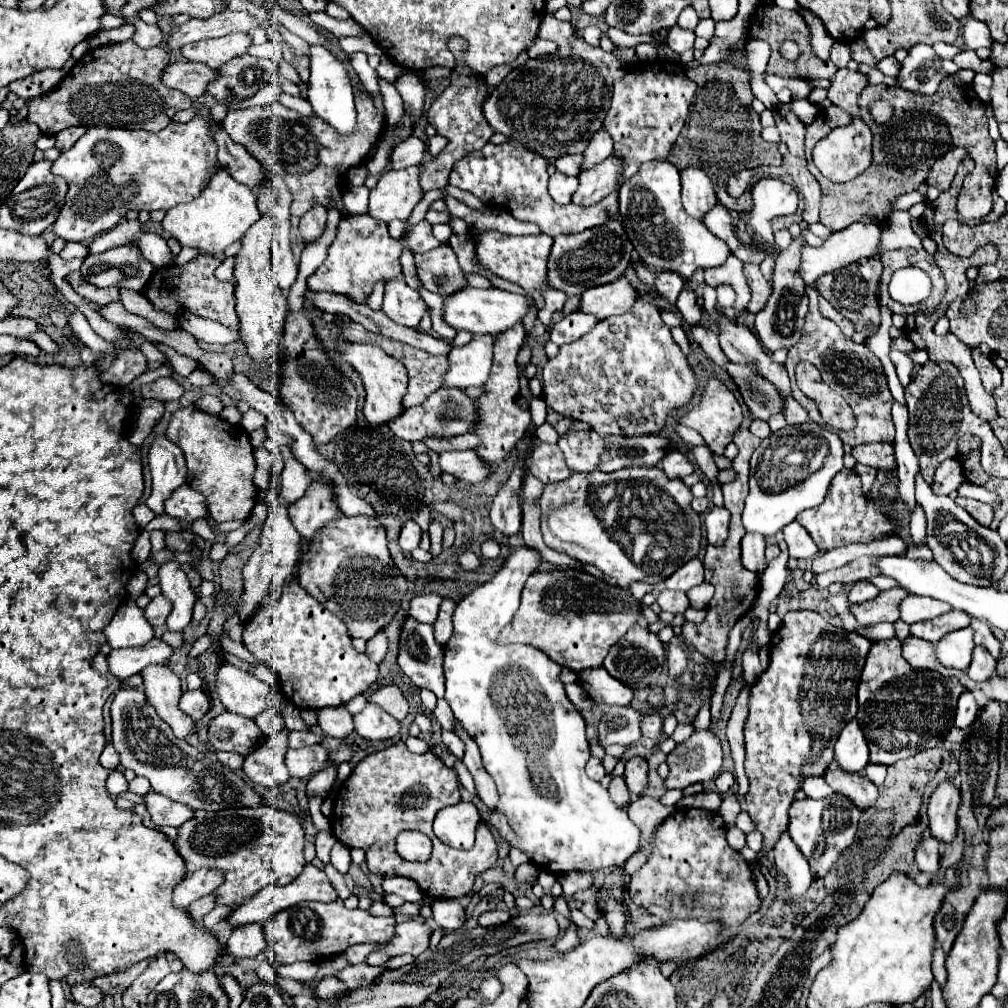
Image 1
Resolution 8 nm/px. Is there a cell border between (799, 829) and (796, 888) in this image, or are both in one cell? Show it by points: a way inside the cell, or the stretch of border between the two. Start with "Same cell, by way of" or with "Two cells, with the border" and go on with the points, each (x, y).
Two cells, with the border (788, 831), (795, 844), (799, 847), (799, 850), (803, 853), (803, 856), (809, 861), (814, 877)

